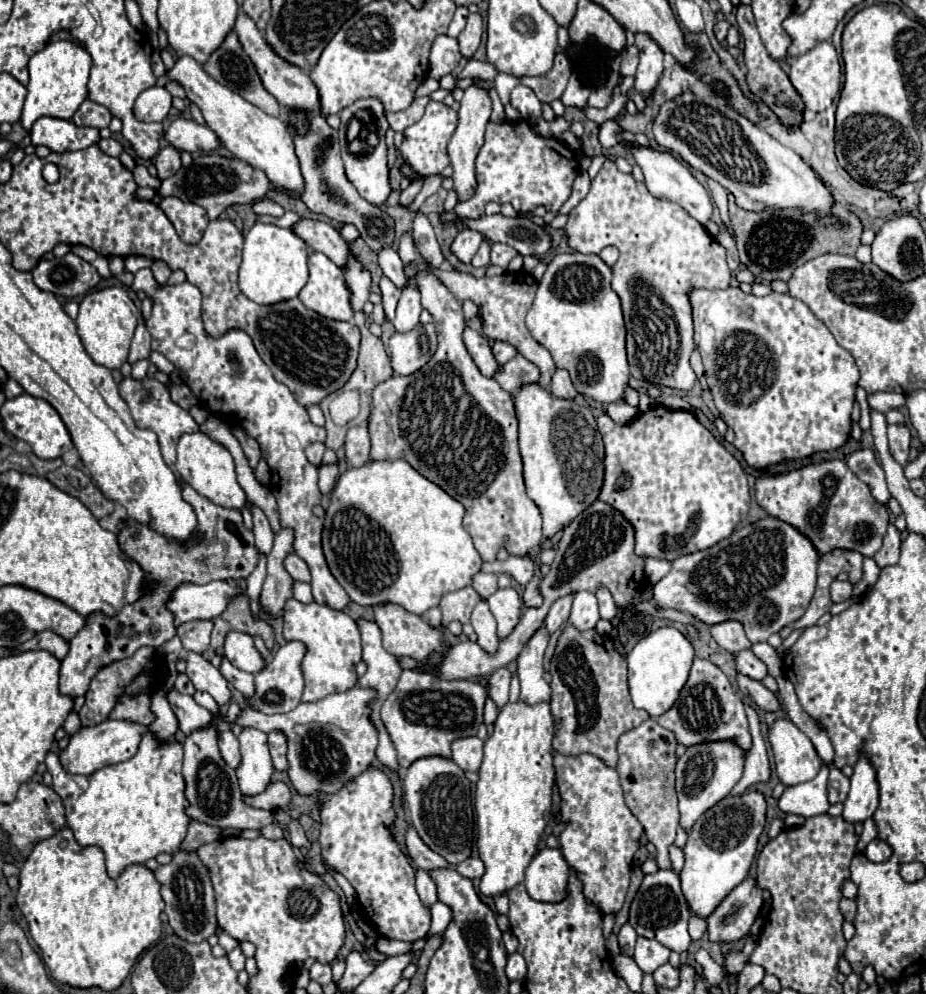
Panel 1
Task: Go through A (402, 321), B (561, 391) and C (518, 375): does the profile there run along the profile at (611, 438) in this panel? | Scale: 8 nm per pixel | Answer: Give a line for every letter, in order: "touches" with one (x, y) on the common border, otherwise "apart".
A: apart
B: apart
C: apart

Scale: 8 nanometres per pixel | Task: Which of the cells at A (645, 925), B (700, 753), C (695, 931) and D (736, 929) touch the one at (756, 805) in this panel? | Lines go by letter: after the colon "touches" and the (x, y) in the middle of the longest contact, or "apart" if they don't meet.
A: touches (683, 895)
B: touches (706, 811)
C: touches (699, 917)
D: touches (726, 896)

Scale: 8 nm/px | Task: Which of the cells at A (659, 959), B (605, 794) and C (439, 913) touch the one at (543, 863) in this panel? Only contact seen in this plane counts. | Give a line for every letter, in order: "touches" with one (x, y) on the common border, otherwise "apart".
A: apart
B: touches (563, 857)
C: apart

